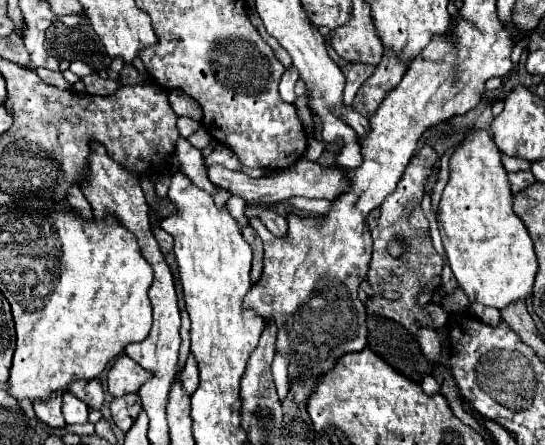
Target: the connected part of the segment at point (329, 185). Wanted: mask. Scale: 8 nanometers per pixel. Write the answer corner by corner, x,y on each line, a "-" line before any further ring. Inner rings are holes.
298,159
296,163
292,163
290,167
282,169
282,171
274,171
266,177
260,177
260,179
252,179
244,173
238,173
238,171
230,171
226,167
208,167
208,175
210,175
210,181
216,183
218,187
226,189
230,195
238,195
246,201
246,205
274,205
278,201
284,201
284,199
290,199
294,195
302,195
302,197
324,197
324,199
338,199
338,195
342,195
344,191
350,189
350,179
338,171
338,167
320,167
316,161
310,161
310,159
-
308,171
314,173
314,177
308,177

